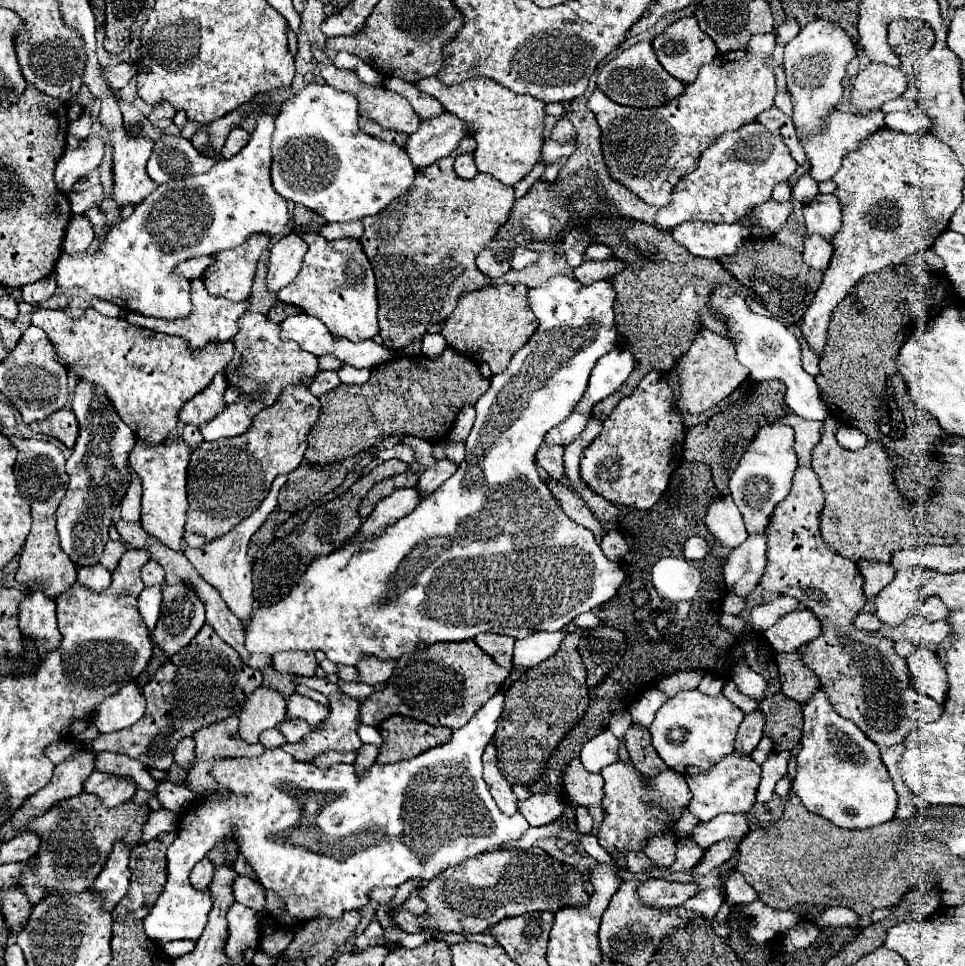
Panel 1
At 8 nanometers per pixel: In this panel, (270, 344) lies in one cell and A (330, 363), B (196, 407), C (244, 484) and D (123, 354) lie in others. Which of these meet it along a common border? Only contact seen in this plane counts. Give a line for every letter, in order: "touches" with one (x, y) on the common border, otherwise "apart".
A: touches (317, 363)
B: touches (213, 417)
C: touches (257, 414)
D: touches (232, 356)

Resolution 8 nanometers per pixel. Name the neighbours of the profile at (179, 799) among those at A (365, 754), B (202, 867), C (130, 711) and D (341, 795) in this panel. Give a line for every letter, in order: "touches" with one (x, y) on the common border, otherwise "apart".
A: apart
B: apart
C: apart
D: touches (188, 806)

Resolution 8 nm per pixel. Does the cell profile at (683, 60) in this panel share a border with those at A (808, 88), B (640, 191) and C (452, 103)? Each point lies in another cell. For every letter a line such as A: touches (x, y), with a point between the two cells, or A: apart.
A: apart
B: touches (700, 68)
C: apart

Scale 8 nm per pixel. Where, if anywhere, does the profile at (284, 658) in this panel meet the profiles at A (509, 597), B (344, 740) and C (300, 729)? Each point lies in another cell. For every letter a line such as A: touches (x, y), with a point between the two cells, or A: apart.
A: touches (293, 649)
B: touches (302, 674)
C: apart

